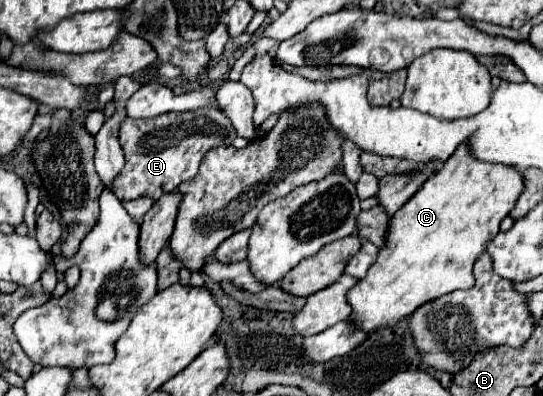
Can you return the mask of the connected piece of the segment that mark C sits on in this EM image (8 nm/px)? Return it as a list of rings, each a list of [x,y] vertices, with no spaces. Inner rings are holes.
[[[460,145],[452,159],[448,159],[444,167],[434,173],[432,179],[428,179],[414,193],[414,197],[400,211],[396,211],[396,215],[390,217],[388,235],[384,245],[378,249],[376,261],[368,269],[368,275],[360,279],[346,295],[352,307],[350,321],[354,327],[366,333],[394,327],[410,313],[414,313],[420,305],[452,293],[454,289],[472,287],[472,263],[480,253],[484,253],[484,243],[488,243],[488,239],[498,233],[500,221],[510,213],[520,191],[522,175],[516,169],[472,159],[468,145]]]

